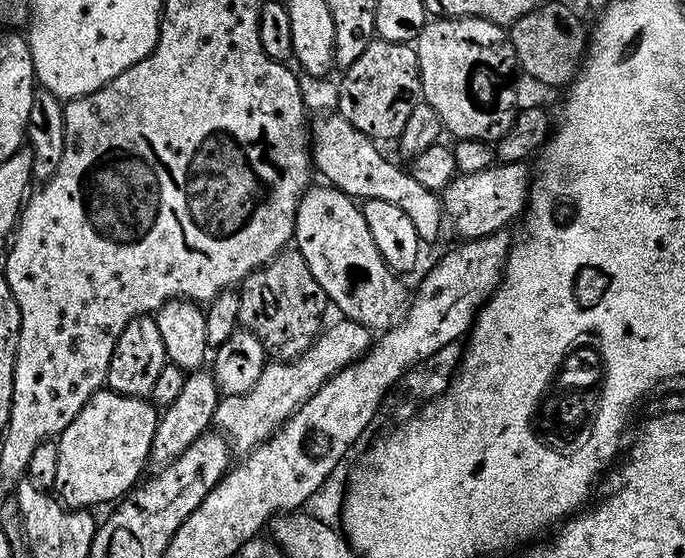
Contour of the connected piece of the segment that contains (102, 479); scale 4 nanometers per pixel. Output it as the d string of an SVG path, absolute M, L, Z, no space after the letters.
M101 390L78 414L78 418L58 438L58 472L55 495L60 500L68 496L63 505L70 510L73 504L81 504L85 510L96 510L99 504L115 505L141 483L144 463L154 452L158 412L147 399L119 396L111 390Z

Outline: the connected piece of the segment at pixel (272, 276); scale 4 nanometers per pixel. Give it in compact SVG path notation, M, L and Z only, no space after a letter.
M298 250L285 251L269 265L251 273L242 282L239 293L239 325L263 342L264 353L271 361L294 362L313 347L321 333L319 321L329 301Z

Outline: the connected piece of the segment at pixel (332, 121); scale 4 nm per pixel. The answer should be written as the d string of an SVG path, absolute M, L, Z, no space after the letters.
M328 114L315 125L310 128L310 156L314 161L314 168L325 176L327 183L331 187L337 188L338 191L344 192L347 196L355 198L357 201L365 200L391 200L400 208L408 208L406 212L412 212L412 216L416 216L416 220L420 220L420 216L428 216L428 208L432 208L432 197L436 193L423 188L415 175L411 171L403 172L396 164L391 164L382 153L379 152L377 141L371 140L366 134L362 134L362 130L358 130L350 123L347 118L339 114Z

